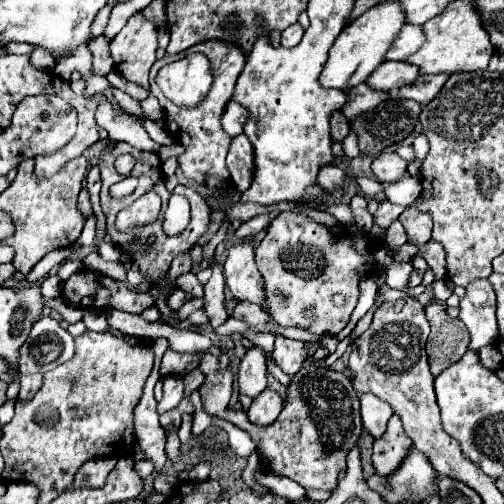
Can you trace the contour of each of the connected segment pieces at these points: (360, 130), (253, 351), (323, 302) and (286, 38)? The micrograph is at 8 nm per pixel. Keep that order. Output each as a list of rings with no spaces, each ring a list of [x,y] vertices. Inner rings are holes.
[[[388,99],[384,103],[380,103],[376,109],[368,111],[368,113],[360,113],[360,117],[350,121],[350,131],[354,131],[358,135],[358,147],[362,155],[370,155],[370,157],[378,157],[380,151],[384,151],[386,147],[400,143],[402,139],[406,139],[416,123],[418,123],[418,115],[420,115],[420,105],[412,99]]]
[[[250,347],[238,369],[238,391],[250,399],[266,389],[266,357],[260,347]]]
[[[286,211],[270,223],[266,237],[256,249],[256,265],[264,277],[264,309],[272,313],[276,323],[302,325],[316,335],[338,335],[348,325],[360,295],[358,269],[364,265],[348,233],[332,231],[306,213]],[[282,293],[286,293],[286,301],[280,299]],[[336,293],[346,299],[342,307],[332,303],[332,295]],[[308,307],[314,311],[314,319],[304,317],[304,309]]]
[[[298,23],[290,25],[288,29],[282,31],[282,47],[296,47],[302,41],[302,35],[304,35],[304,29]]]

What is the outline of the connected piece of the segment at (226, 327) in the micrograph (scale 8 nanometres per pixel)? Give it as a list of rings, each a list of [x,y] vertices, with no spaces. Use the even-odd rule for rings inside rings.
[[[229,317],[224,324],[216,329],[216,333],[218,333],[218,335],[230,335],[230,333],[234,333],[234,331],[244,333],[244,329],[252,329],[252,331],[256,333],[256,329],[254,329],[254,327],[250,327],[248,323],[244,323],[243,320]]]

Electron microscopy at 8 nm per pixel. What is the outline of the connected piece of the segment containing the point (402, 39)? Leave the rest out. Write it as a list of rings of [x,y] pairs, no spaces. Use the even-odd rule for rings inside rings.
[[[406,23],[404,29],[400,29],[400,37],[396,37],[396,41],[392,43],[392,49],[388,49],[388,57],[384,61],[404,61],[404,57],[418,51],[422,43],[424,43],[422,27]]]

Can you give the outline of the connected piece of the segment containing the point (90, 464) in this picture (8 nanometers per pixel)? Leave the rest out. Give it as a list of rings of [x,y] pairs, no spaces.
[[[100,457],[100,459],[90,459],[90,461],[86,461],[86,463],[80,467],[80,471],[76,473],[74,485],[76,485],[76,487],[82,487],[82,485],[100,487],[100,485],[104,485],[104,478],[108,477],[116,463],[117,457]]]

